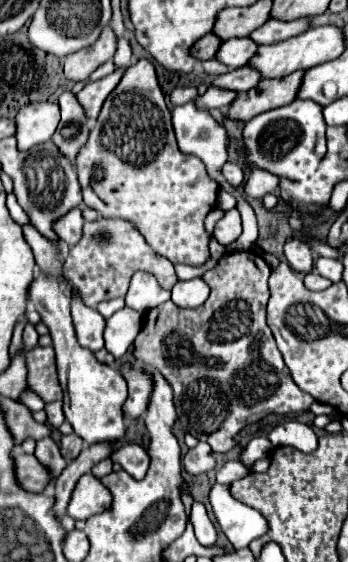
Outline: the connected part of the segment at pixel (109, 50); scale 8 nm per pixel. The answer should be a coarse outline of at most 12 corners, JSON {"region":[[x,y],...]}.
{"region":[[104,28],[96,44],[66,58],[64,74],[80,82],[116,52],[116,36]]}

